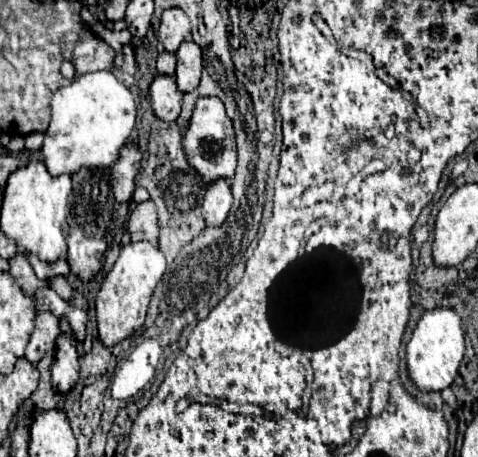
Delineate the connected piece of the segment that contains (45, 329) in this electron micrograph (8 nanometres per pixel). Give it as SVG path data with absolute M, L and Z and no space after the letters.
M38 311L36 313L36 329L30 337L30 343L26 347L26 359L30 363L38 363L46 353L54 351L56 347L56 339L60 337L60 321L56 315L52 315L50 311Z

